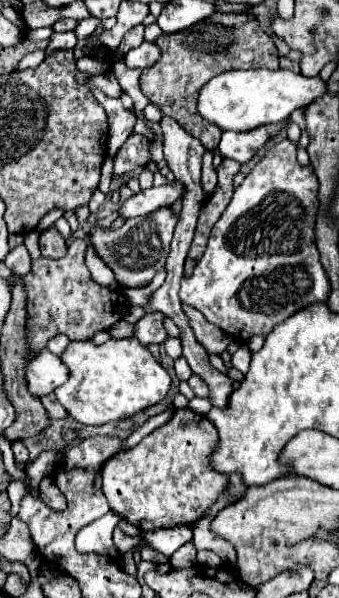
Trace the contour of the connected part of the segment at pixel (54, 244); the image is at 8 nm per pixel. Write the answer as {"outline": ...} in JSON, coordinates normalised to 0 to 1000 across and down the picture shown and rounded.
{"outline":[[[150,378],[145,385],[133,385],[133,388],[121,391],[115,408],[121,408],[121,428],[150,431],[150,435],[168,435],[168,431],[192,428],[192,421],[198,421],[198,405],[192,405],[186,395],[162,385],[162,378]]]}

